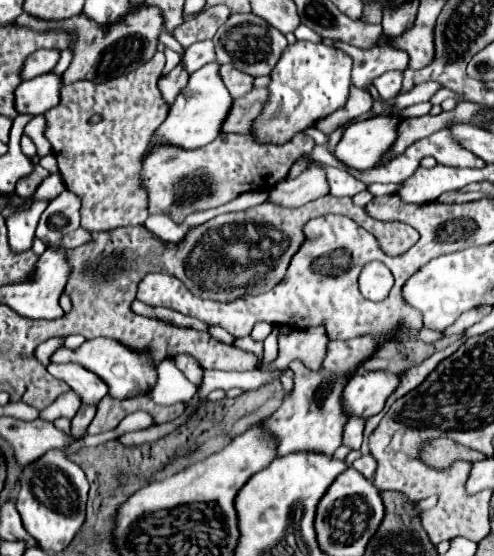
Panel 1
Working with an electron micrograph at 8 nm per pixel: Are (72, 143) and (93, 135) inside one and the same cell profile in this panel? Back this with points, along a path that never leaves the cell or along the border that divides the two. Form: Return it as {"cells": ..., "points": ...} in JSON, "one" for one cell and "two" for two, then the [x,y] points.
{"cells":"one","points":[[82,142]]}

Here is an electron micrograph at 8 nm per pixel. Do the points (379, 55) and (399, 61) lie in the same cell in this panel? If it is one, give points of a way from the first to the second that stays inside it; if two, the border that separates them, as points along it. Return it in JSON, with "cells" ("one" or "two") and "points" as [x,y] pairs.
{"cells":"one","points":[[389,55]]}

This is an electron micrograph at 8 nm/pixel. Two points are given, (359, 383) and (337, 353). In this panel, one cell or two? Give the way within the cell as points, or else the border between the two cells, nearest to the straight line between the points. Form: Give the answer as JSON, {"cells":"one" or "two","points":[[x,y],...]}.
{"cells":"two","points":[[349,419],[347,415],[344,414],[340,398],[344,386],[346,385],[347,379],[351,377],[353,373],[358,371]]}

